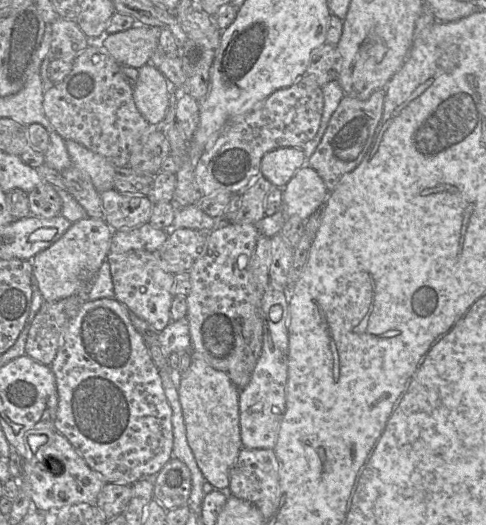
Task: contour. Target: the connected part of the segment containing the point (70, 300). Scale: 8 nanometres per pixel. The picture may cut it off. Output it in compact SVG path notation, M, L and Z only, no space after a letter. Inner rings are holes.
M87 283L74 295L57 302L43 303L31 324L25 355L44 365L51 365L67 325L89 301L91 286L92 283Z

